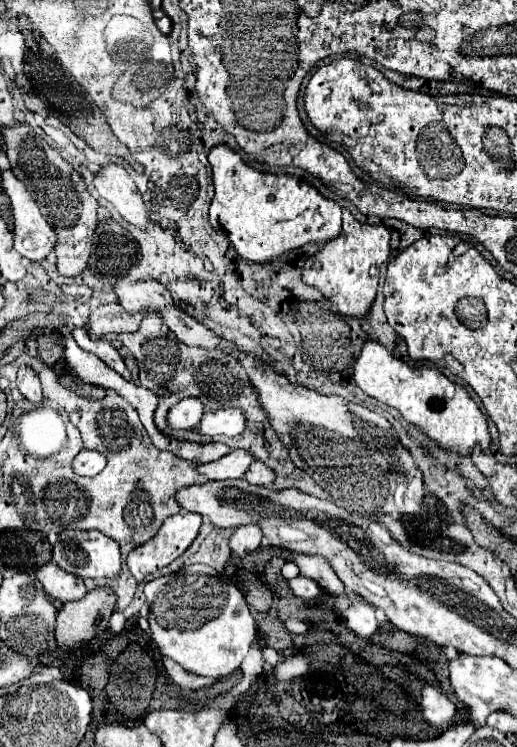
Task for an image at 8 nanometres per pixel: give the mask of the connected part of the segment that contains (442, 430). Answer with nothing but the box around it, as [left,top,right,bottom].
[354,339,490,453]

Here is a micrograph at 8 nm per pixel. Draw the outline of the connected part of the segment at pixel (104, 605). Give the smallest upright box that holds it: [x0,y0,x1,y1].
[56,587,116,649]

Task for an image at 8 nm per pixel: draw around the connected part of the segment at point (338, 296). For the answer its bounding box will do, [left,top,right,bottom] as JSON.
[302,207,390,317]

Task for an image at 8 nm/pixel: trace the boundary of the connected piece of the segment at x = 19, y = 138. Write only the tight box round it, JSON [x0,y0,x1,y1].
[2,123,96,277]

